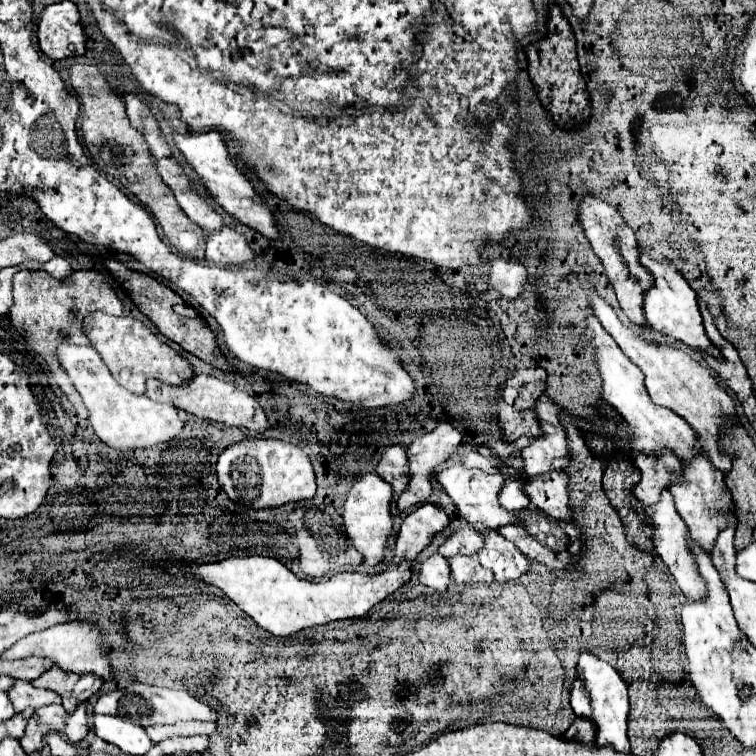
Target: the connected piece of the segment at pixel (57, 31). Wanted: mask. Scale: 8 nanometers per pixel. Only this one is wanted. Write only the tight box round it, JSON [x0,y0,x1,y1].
[37,1,87,61]

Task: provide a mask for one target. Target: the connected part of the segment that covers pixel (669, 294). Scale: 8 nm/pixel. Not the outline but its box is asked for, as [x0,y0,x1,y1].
[641,249,721,357]

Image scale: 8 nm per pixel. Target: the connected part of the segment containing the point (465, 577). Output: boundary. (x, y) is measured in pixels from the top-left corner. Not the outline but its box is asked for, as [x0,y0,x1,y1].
[451,557,495,583]

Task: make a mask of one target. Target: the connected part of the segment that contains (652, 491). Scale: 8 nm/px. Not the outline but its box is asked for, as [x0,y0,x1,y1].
[633,453,681,505]

